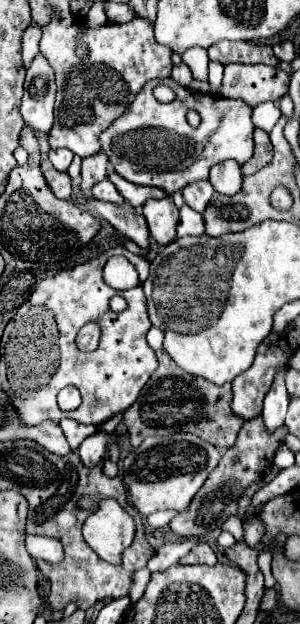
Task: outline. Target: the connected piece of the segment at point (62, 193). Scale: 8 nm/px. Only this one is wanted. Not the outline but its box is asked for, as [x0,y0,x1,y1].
[45,168,73,200]

